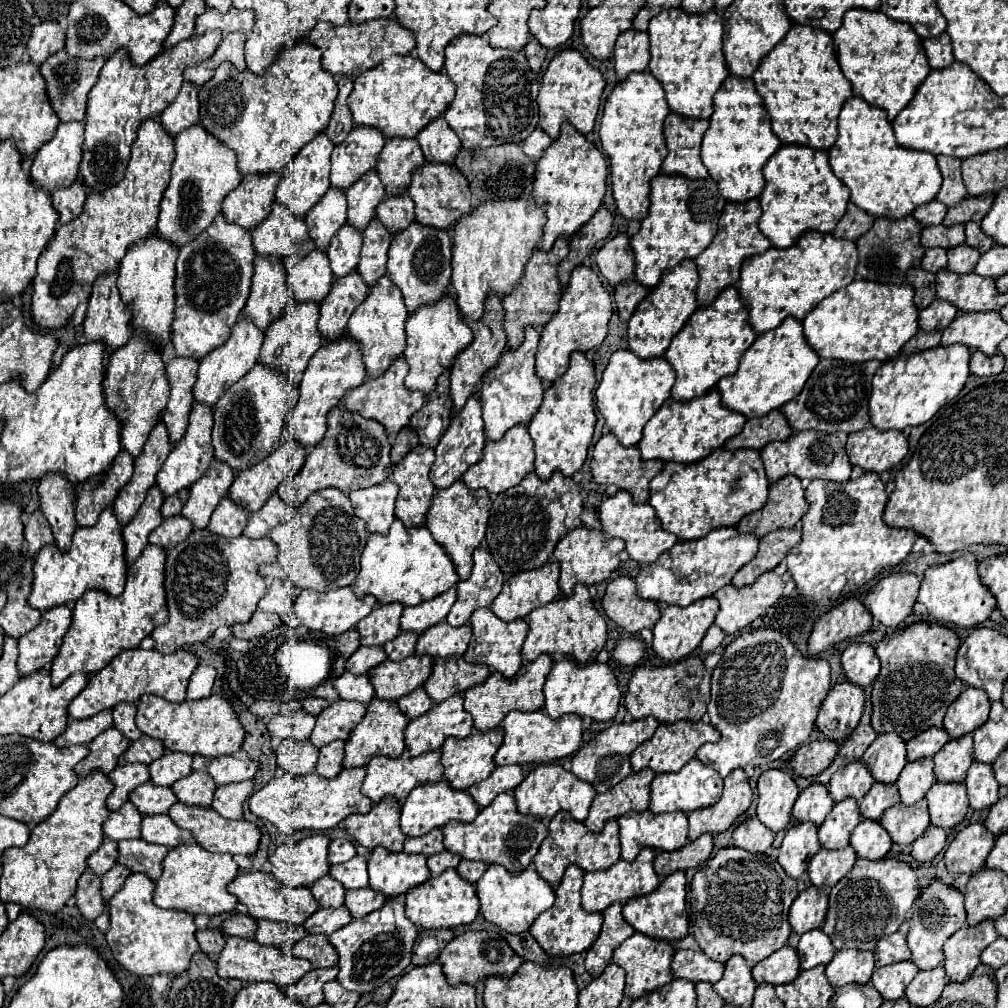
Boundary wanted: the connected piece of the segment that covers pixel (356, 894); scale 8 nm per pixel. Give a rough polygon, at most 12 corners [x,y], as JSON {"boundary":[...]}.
{"boundary":[[368,886],[348,890],[352,918],[382,908],[386,896]]}

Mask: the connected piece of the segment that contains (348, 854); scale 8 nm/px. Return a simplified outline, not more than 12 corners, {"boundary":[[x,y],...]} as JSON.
{"boundary":[[348,838],[330,842],[328,862],[340,864],[356,856],[356,846]]}

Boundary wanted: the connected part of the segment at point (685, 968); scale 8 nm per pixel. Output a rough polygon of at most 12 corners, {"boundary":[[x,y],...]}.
{"boundary":[[676,950],[674,978],[718,982],[724,964],[704,952]]}

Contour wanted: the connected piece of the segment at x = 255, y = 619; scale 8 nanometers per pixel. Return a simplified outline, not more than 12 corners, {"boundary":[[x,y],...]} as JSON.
{"boundary":[[256,610],[248,622],[234,624],[236,638],[252,640],[282,624],[280,616]]}

